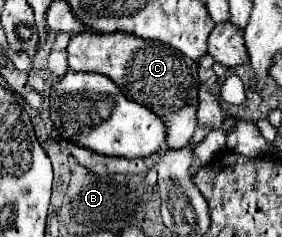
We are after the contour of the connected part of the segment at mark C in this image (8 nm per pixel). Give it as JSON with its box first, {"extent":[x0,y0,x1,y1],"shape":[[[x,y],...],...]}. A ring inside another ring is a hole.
{"extent":[67,32,197,150],"shape":[[[83,32],[73,34],[67,46],[69,66],[75,72],[99,72],[109,76],[127,98],[151,108],[155,114],[165,118],[169,126],[169,148],[179,150],[191,144],[193,132],[197,128],[197,62],[179,50],[157,42],[145,40],[125,32],[113,34],[97,34]]]}

